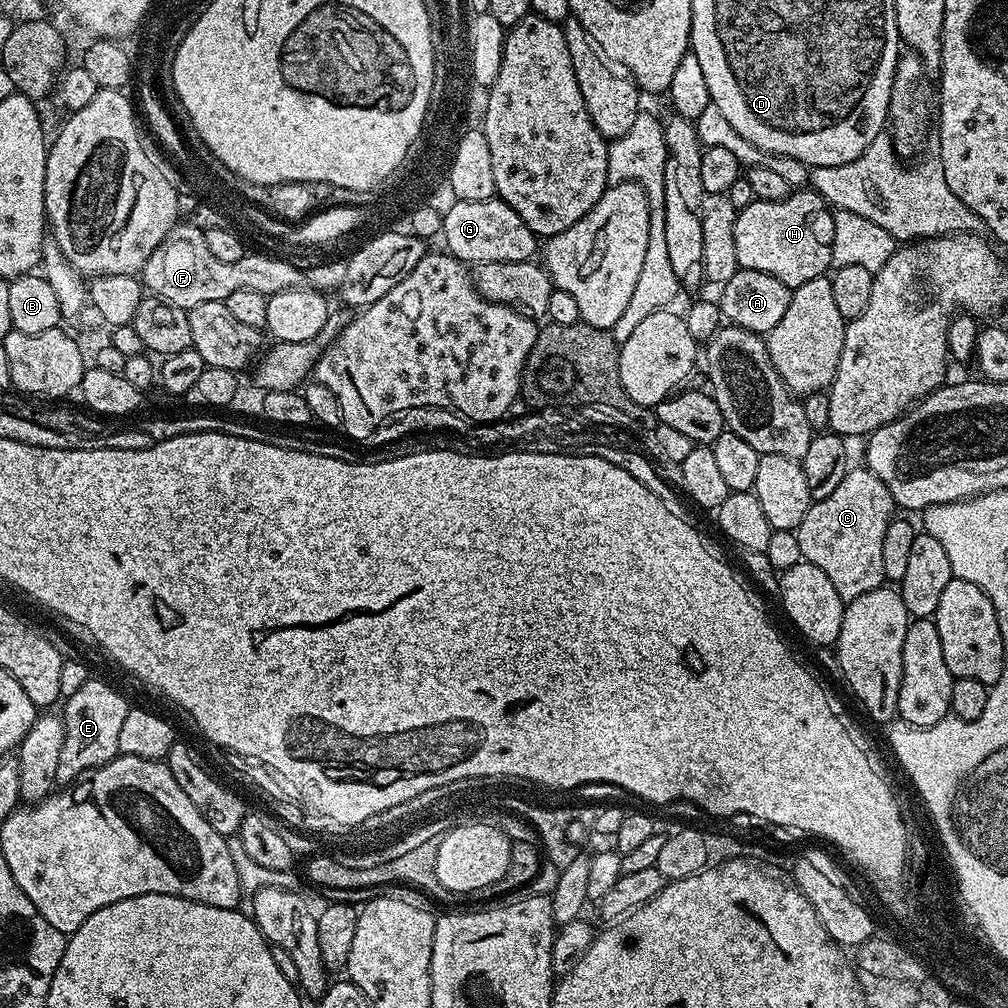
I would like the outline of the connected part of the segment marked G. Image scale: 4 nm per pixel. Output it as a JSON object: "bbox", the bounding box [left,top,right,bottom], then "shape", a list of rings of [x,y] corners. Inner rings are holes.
{"bbox":[443,198,538,266],"shape":[[[499,198],[458,201],[443,215],[443,238],[443,247],[469,266],[486,262],[522,262],[533,259],[538,252],[538,237]]]}

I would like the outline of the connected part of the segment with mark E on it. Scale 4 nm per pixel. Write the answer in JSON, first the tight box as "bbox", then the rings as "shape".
{"bbox":[57,678,130,786],"shape":[[[90,678],[72,696],[63,701],[64,741],[62,754],[58,757],[57,781],[68,786],[77,778],[93,768],[101,768],[115,756],[121,755],[118,750],[118,733],[122,730],[122,718],[126,718],[130,704],[116,688],[111,688],[104,680]]]}

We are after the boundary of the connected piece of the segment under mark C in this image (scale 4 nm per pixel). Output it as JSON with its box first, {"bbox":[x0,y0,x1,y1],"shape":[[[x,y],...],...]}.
{"bbox":[794,466,897,602],"shape":[[[867,466],[849,467],[842,482],[839,483],[825,500],[817,500],[806,510],[806,518],[794,530],[798,538],[798,546],[802,546],[802,554],[807,563],[818,566],[826,578],[834,585],[834,590],[846,602],[854,598],[862,598],[862,594],[870,594],[870,590],[881,587],[885,583],[882,570],[882,537],[886,535],[886,526],[894,519],[897,511],[890,490]]]}

